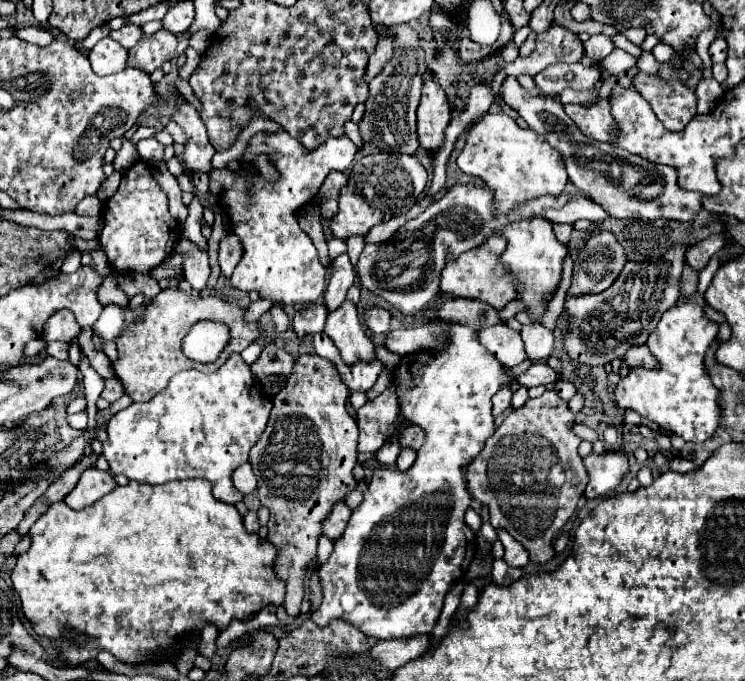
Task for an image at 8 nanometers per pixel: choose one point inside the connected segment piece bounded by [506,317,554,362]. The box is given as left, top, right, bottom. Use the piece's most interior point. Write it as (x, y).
(538, 339)

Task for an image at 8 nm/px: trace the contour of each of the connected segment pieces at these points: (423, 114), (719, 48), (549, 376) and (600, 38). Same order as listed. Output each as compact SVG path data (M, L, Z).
M426 74L422 84L422 100L418 106L418 140L420 148L434 152L442 146L444 128L450 122L450 104L432 74Z
M718 36L712 44L710 44L710 56L714 62L726 62L726 52L728 52L728 46L726 46L726 40L722 36Z
M532 364L522 376L514 378L514 380L519 385L532 388L558 382L558 376L560 376L560 372L554 370L554 368L550 368L548 364Z
M604 34L590 36L590 40L586 42L586 56L592 58L592 60L602 60L602 58L606 58L612 50L614 50L614 42L612 42L612 38L608 38L608 36L604 36Z

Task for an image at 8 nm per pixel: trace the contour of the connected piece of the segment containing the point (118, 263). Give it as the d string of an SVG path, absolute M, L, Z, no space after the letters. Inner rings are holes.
M142 160L124 172L120 188L106 204L106 212L98 240L106 250L110 266L118 272L150 272L170 256L178 242L180 224L170 216L168 198Z

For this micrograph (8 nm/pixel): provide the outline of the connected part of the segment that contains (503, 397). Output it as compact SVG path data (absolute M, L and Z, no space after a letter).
M508 382L508 384L504 384L494 396L492 396L492 404L494 404L494 416L498 416L498 414L502 414L508 406L510 406L510 400L512 400L512 396L514 396L514 392L512 392L512 384L514 382Z

